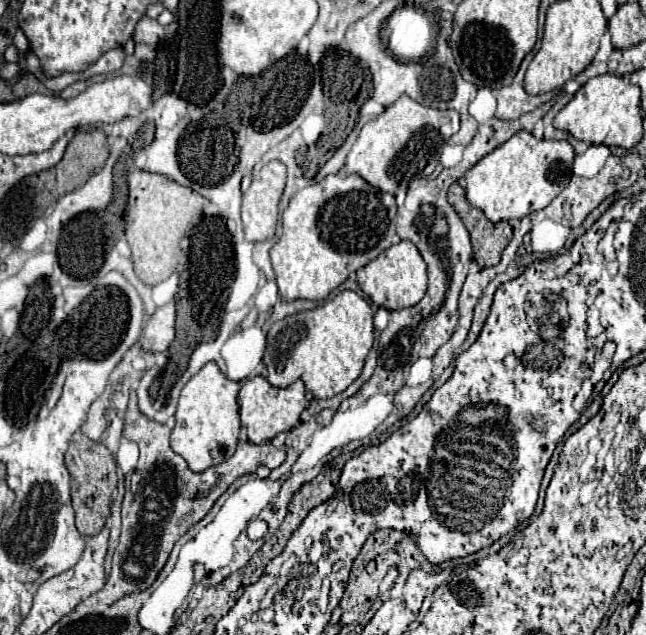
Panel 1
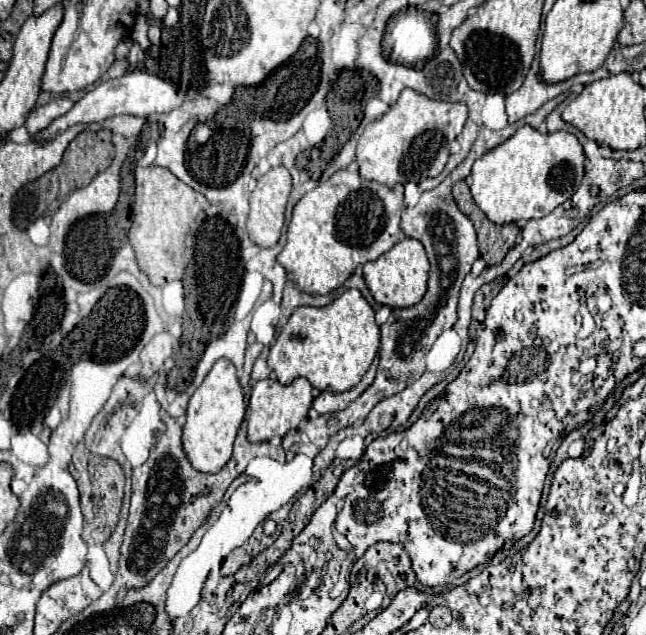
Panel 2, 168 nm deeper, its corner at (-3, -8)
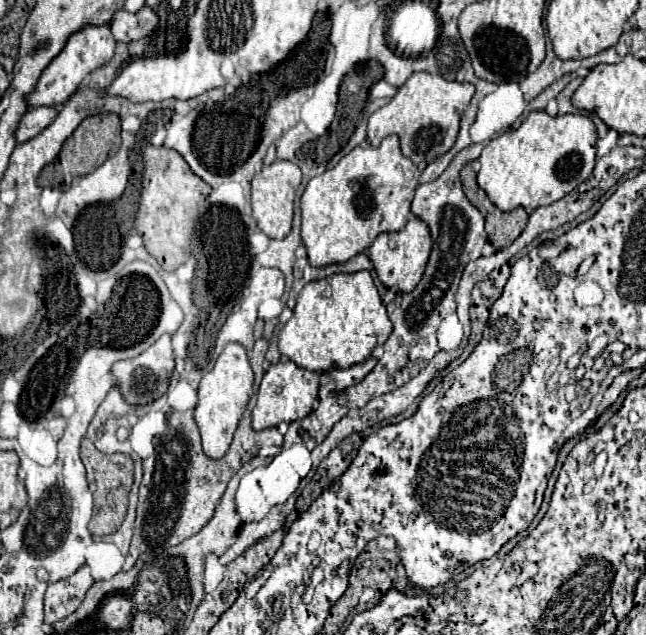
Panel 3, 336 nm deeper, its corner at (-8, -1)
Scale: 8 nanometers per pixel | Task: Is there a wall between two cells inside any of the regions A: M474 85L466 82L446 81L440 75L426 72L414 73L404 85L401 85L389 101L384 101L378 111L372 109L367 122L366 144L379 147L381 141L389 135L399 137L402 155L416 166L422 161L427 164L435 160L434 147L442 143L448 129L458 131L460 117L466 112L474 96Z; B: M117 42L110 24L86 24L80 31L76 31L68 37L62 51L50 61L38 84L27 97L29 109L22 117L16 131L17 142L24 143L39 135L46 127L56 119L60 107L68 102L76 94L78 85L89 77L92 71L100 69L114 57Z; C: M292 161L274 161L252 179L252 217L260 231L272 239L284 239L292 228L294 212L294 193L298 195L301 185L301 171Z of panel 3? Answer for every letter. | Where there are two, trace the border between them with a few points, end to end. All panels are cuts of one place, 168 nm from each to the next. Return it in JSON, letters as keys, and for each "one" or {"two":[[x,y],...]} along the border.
{"A":"one","B":{"two":[[29,106],[57,105],[59,107]]},"C":"one"}

